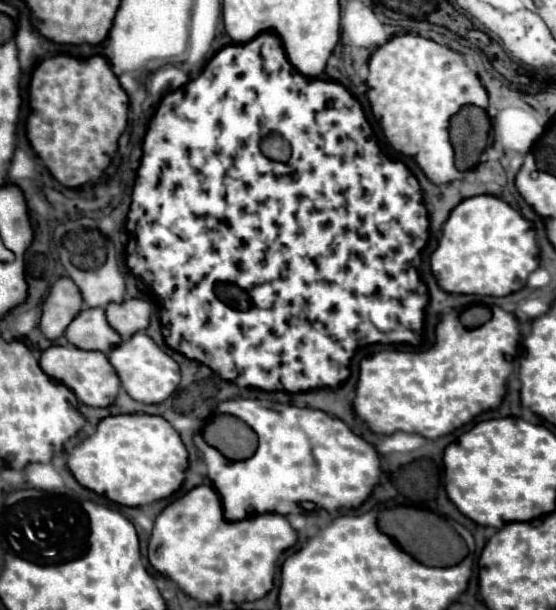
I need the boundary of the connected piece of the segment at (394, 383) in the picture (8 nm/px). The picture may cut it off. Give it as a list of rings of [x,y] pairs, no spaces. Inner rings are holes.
[[[493,306],[493,318],[479,328],[465,328],[457,312],[445,314],[437,326],[437,342],[427,352],[383,350],[361,362],[357,384],[355,412],[377,434],[393,434],[397,430],[421,434],[425,438],[439,438],[469,424],[477,414],[495,410],[503,402],[507,378],[513,372],[513,356],[519,342],[519,322],[511,312]]]

